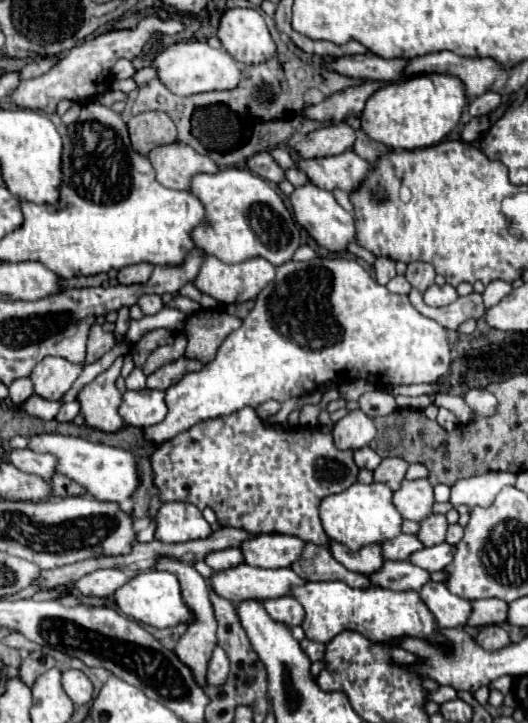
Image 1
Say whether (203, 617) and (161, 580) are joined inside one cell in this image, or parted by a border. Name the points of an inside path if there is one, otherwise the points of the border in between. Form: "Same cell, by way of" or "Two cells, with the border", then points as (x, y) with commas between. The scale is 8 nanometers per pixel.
Two cells, with the border (155, 568), (169, 571), (178, 578), (182, 599), (193, 615), (193, 621), (188, 624)

